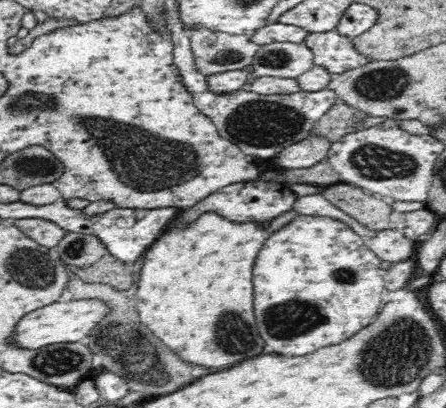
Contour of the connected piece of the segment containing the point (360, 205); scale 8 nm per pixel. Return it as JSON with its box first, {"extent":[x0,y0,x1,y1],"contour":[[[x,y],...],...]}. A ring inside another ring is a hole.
{"extent":[322,182,391,230],"contour":[[[343,182],[328,186],[322,194],[337,208],[370,230],[389,229],[391,200],[369,194],[361,188]]]}

